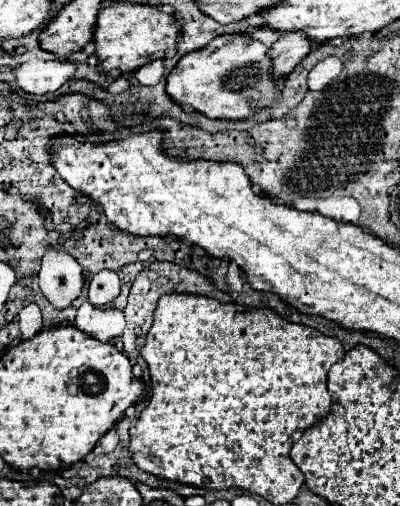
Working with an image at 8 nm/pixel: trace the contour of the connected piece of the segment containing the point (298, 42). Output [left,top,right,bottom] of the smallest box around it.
[268,33,310,79]

